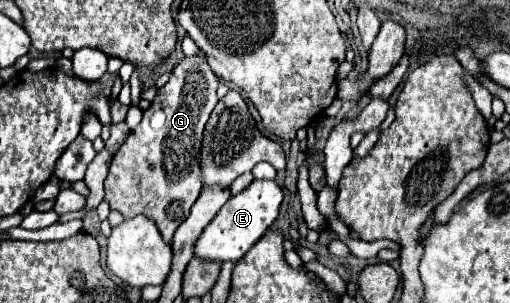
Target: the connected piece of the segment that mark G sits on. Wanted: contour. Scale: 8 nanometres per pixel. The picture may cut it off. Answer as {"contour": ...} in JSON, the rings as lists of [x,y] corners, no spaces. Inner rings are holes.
{"contour":[[[201,53],[185,55],[171,71],[167,85],[159,89],[151,107],[143,113],[139,127],[129,133],[113,157],[105,179],[105,201],[109,201],[111,209],[121,211],[125,219],[139,213],[155,219],[159,233],[167,241],[187,219],[201,193],[199,147],[203,127],[219,101],[215,93],[217,85],[219,79]]]}

